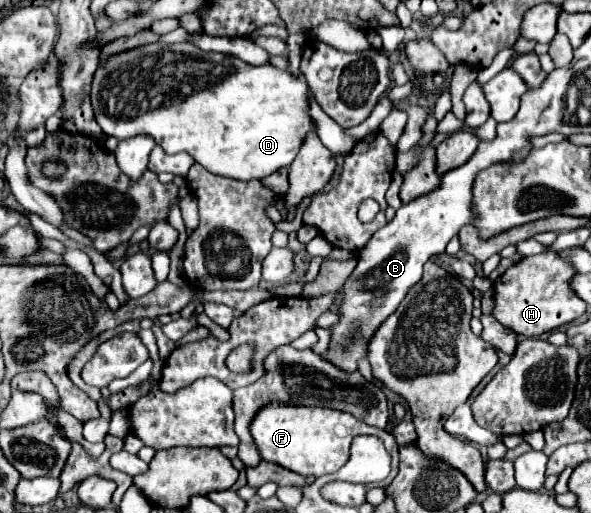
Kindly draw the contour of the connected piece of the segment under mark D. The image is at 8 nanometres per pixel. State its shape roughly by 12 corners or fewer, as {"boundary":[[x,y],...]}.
{"boundary":[[192,43],[98,61],[104,135],[210,173],[294,161],[308,83]]}

